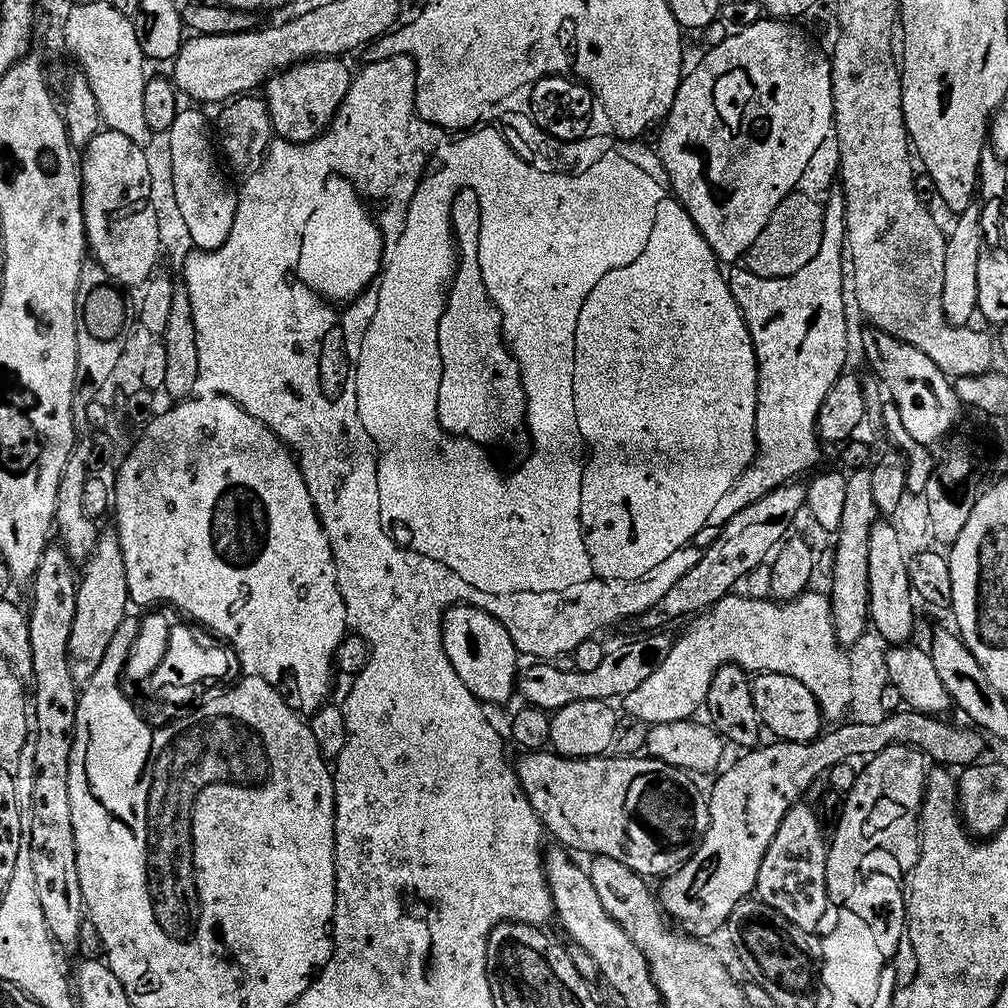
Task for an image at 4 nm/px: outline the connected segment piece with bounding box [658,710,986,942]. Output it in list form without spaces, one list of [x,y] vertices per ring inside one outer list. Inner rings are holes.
[[[903,711],[897,716],[889,715],[879,724],[848,722],[845,728],[836,728],[833,732],[825,731],[820,739],[812,744],[772,742],[769,748],[761,747],[759,750],[741,755],[744,757],[729,772],[721,771],[720,781],[713,786],[712,797],[708,800],[708,809],[706,808],[708,827],[704,833],[704,841],[700,843],[700,849],[679,870],[661,883],[664,885],[661,886],[660,892],[658,888],[658,904],[663,915],[669,921],[677,920],[689,937],[701,942],[707,941],[707,936],[714,935],[719,928],[721,931],[738,905],[745,903],[755,893],[758,870],[762,870],[762,858],[766,858],[766,850],[770,850],[770,842],[774,842],[774,834],[778,834],[782,818],[786,818],[786,814],[790,814],[790,810],[805,799],[804,795],[811,790],[812,783],[819,776],[820,779],[827,777],[834,766],[857,762],[856,760],[860,759],[863,761],[865,758],[882,754],[896,745],[912,748],[915,752],[919,752],[925,761],[932,763],[933,760],[936,763],[933,765],[951,766],[956,770],[963,770],[983,757],[980,755],[984,752],[986,740],[979,731],[968,726],[955,728],[952,724],[943,724],[943,719],[923,716],[920,712]]]

